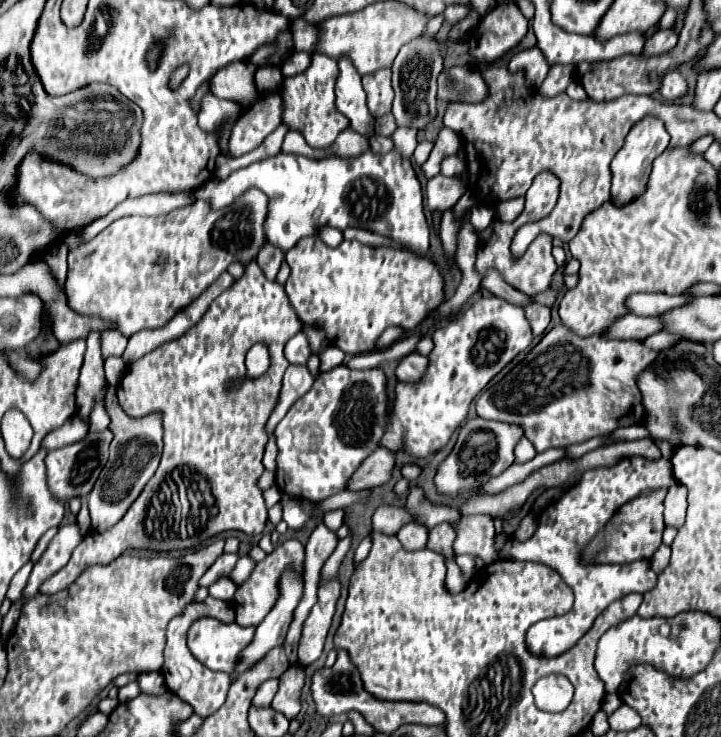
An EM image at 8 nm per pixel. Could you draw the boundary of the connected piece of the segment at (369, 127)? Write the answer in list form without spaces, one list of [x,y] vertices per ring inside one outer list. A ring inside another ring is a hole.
[[[349,58],[339,60],[339,78],[335,84],[337,110],[351,118],[351,128],[359,134],[373,136],[375,134],[375,118],[369,116],[366,93],[362,86],[361,76]]]

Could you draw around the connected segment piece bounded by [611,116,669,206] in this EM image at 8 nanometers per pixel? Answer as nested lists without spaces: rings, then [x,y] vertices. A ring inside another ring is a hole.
[[[645,116],[639,124],[631,128],[631,134],[625,138],[625,146],[617,152],[617,156],[611,162],[613,166],[613,188],[611,188],[613,204],[625,206],[645,192],[649,174],[653,168],[653,160],[667,148],[667,144],[669,144],[669,134],[665,130],[665,124],[657,116]]]

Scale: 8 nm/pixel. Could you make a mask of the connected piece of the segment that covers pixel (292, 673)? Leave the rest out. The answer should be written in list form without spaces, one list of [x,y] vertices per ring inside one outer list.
[[[291,666],[281,678],[279,678],[279,692],[273,698],[271,708],[285,714],[289,720],[293,720],[301,710],[301,688],[303,688],[303,670],[299,666]]]

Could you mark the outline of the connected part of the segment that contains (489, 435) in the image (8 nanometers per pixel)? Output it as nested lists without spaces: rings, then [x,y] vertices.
[[[473,418],[459,428],[459,438],[451,454],[439,464],[435,474],[437,492],[447,496],[459,496],[465,490],[475,490],[479,484],[499,476],[513,464],[513,448],[521,438],[521,428],[497,420]]]

